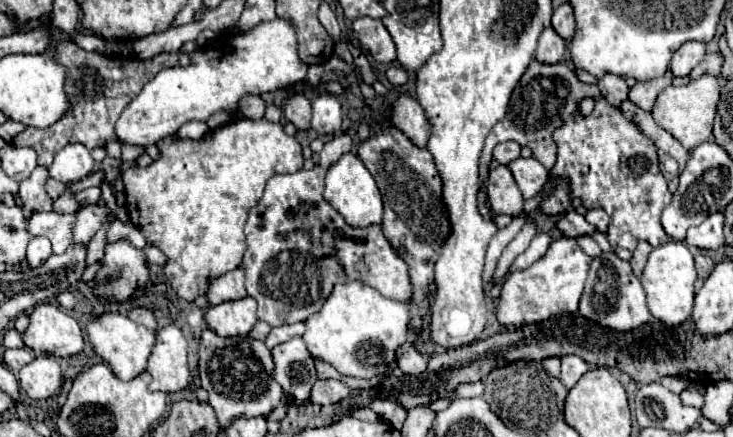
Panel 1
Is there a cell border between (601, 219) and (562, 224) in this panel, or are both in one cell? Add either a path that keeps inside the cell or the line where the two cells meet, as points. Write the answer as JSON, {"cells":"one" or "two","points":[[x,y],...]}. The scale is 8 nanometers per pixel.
{"cells":"two","points":[[584,216],[584,218],[587,220],[587,223],[590,223],[593,227],[595,227],[596,230]]}

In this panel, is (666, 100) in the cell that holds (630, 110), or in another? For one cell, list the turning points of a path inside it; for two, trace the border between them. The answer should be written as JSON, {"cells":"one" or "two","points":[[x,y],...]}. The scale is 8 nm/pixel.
{"cells":"two","points":[[650,112],[655,123],[665,129],[667,133],[673,135],[690,152]]}

